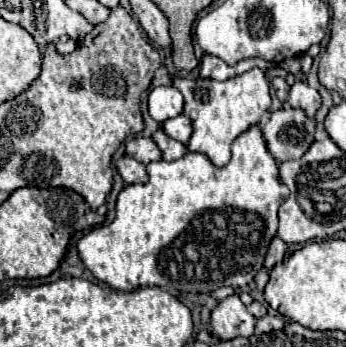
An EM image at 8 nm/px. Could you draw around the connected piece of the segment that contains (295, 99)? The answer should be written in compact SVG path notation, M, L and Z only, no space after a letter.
M296 79L294 85L290 87L288 103L290 103L292 107L304 109L308 117L314 117L316 111L320 109L320 93L318 93L314 87L310 87L306 81Z

